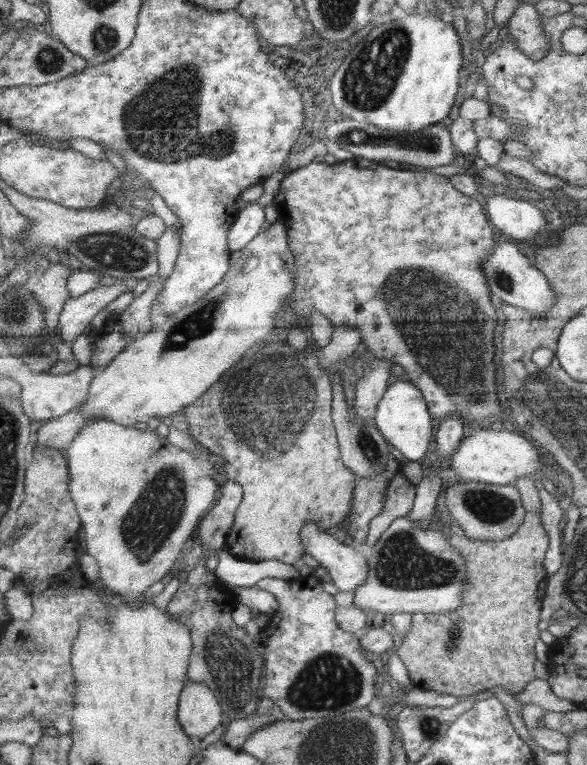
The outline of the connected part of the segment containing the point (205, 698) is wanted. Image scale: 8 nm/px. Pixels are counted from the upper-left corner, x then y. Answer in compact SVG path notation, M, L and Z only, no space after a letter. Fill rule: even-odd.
M187 682L179 696L177 719L183 731L196 743L222 722L223 711L211 688L203 682Z

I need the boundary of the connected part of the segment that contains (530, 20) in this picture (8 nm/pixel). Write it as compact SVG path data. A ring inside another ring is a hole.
M521 2L504 28L504 32L513 38L517 49L532 60L545 58L550 48L541 25L541 17L533 4Z

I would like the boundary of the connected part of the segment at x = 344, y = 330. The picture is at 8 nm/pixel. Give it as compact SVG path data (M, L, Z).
M334 326L330 343L317 350L319 365L322 370L328 370L334 362L344 360L357 350L362 343L360 333L349 326Z

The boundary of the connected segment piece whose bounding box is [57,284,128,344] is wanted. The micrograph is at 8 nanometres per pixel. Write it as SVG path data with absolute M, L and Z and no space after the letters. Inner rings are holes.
M123 284L99 286L86 292L86 294L82 294L82 296L78 296L78 298L70 298L64 303L57 324L64 343L75 344L78 336L80 337L86 326L92 322L92 318L125 291L128 289Z

